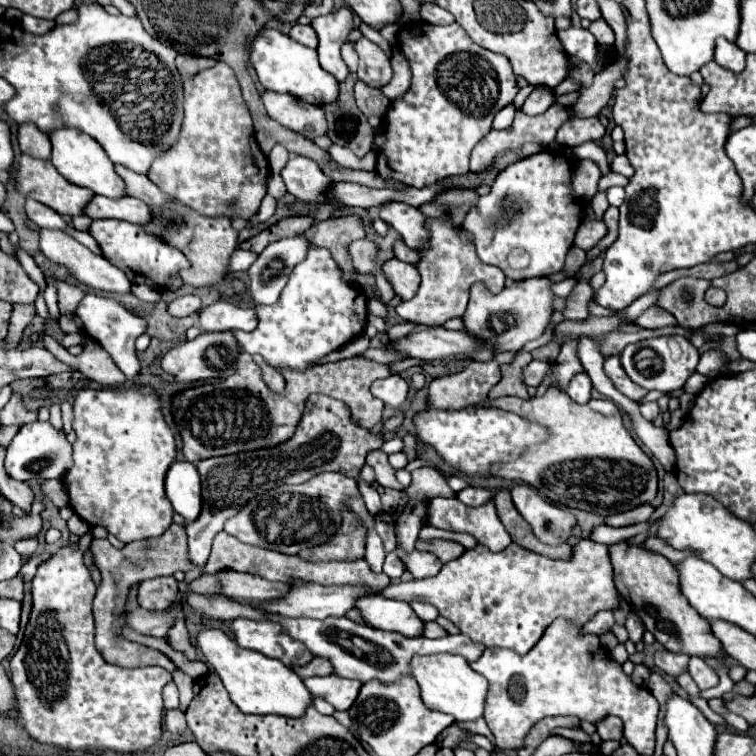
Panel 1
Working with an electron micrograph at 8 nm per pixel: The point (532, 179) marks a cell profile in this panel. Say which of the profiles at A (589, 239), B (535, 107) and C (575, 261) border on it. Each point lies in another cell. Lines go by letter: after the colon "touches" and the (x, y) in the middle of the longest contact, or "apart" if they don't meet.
A: touches (576, 232)
B: apart
C: touches (565, 257)

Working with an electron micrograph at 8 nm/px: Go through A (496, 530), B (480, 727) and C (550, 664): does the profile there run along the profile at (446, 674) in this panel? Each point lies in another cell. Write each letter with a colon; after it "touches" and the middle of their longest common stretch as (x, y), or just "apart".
A: apart
B: touches (470, 720)
C: touches (487, 684)

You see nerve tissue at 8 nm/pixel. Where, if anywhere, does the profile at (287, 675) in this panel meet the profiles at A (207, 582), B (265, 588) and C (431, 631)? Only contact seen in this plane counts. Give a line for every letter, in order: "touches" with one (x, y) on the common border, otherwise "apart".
A: apart
B: apart
C: apart

